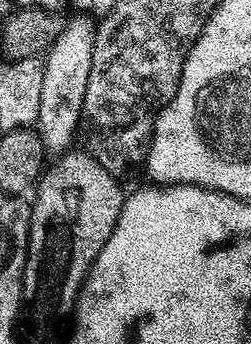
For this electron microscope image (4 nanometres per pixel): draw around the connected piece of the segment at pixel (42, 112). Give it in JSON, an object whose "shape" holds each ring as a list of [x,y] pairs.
{"shape":[[[92,16],[73,17],[66,25],[60,26],[47,49],[45,65],[40,70],[42,99],[39,103],[35,128],[41,135],[41,142],[50,154],[60,155],[70,148],[73,131],[78,130],[81,121],[82,101],[85,98],[87,75],[91,71],[93,34],[95,21]]]}

